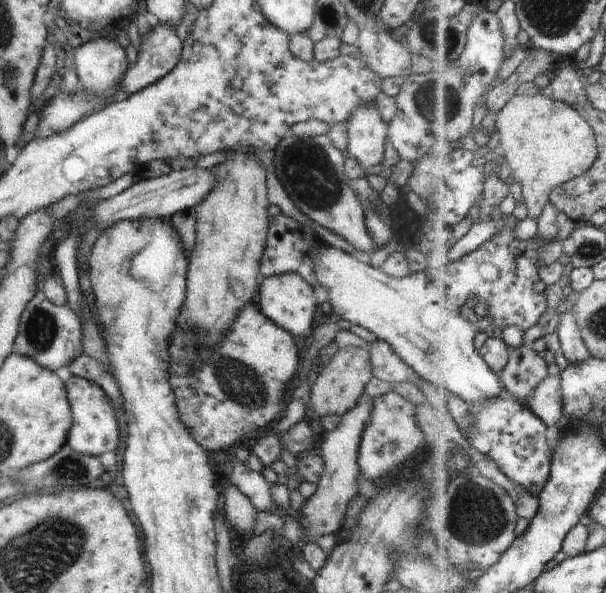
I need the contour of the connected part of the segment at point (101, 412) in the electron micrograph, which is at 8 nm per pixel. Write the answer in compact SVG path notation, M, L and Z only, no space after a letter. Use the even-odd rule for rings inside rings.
M70 376L64 382L66 398L72 411L72 426L68 429L67 443L77 453L90 456L113 456L120 442L120 426L110 398L95 382L80 376Z

